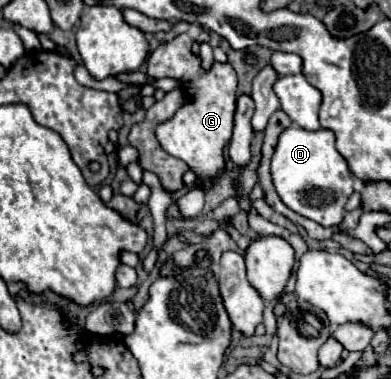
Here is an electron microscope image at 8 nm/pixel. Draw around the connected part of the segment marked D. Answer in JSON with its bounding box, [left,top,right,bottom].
[270,125,354,227]

